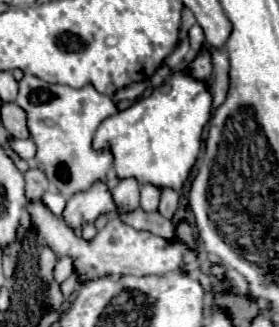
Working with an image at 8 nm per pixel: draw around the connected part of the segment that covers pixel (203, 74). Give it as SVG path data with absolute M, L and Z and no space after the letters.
M206 45L190 61L190 73L194 73L194 77L198 77L198 81L206 81L206 85L212 85L212 59L210 59L210 51Z

